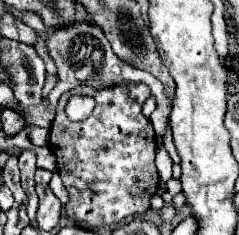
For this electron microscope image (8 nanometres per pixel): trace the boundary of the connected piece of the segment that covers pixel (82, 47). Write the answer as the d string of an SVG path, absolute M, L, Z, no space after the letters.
M79 21L73 25L65 25L65 27L55 27L55 29L47 29L47 53L51 55L51 59L55 61L57 69L59 69L59 83L55 85L55 89L49 93L47 101L49 101L49 111L55 113L57 109L57 101L59 97L77 87L77 85L91 85L91 87L105 87L109 83L147 83L151 87L153 97L157 99L157 108L151 114L150 121L153 125L156 137L163 137L165 129L167 129L167 117L169 117L169 107L171 101L163 95L163 85L157 77L153 77L149 71L141 71L131 67L129 63L117 59L117 55L113 53L105 33L101 31L99 25L95 23L87 23L87 21Z

